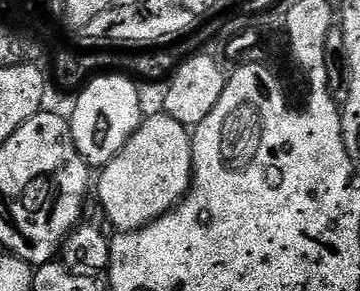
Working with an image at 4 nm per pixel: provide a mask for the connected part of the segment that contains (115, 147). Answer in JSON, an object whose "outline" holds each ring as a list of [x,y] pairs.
{"outline":[[[98,74],[92,77],[76,93],[76,95],[78,94],[77,105],[73,108],[73,116],[71,115],[73,141],[81,157],[94,169],[100,170],[105,167],[107,162],[111,162],[111,158],[115,158],[115,154],[119,154],[119,150],[123,150],[127,138],[131,138],[131,134],[135,134],[135,130],[141,125],[143,119],[143,111],[141,112],[141,92],[136,86],[138,87],[125,74]]]}

